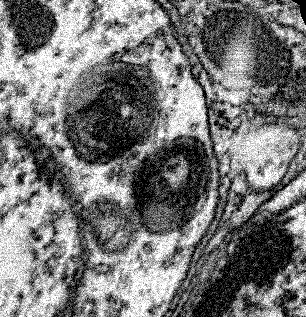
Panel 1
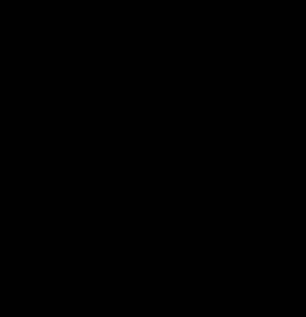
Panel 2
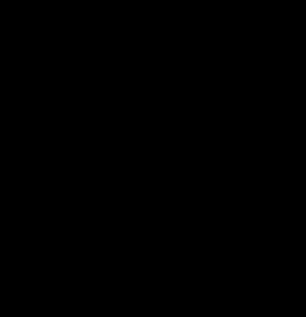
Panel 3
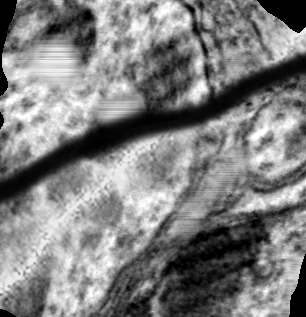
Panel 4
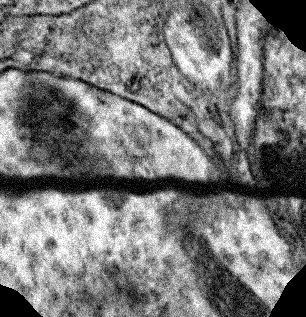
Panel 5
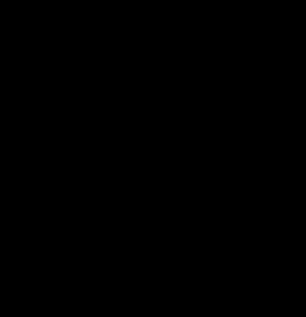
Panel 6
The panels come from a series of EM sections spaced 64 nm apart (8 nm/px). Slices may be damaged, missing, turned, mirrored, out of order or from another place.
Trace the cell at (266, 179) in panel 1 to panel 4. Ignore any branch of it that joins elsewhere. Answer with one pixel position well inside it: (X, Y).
(283, 138)

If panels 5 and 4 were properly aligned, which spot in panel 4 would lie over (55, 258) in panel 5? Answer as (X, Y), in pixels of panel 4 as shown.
(7, 133)

